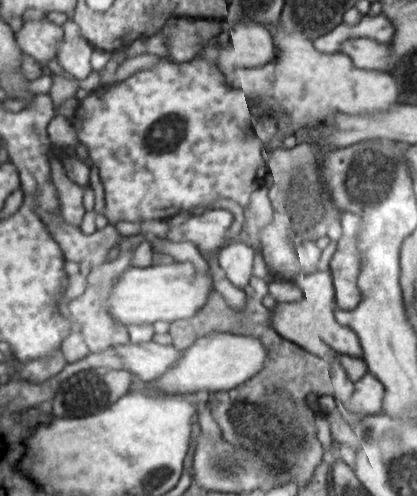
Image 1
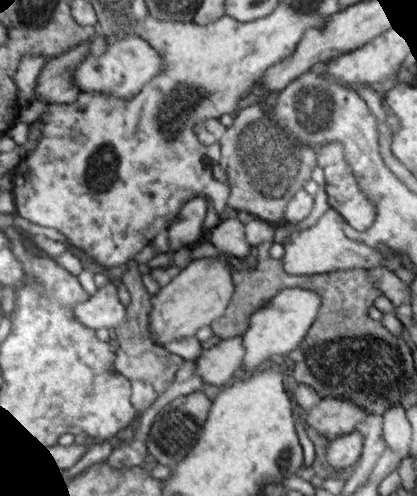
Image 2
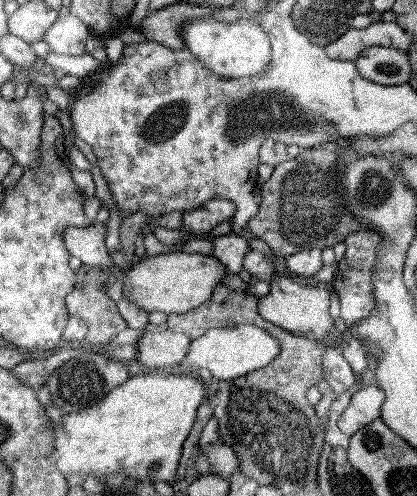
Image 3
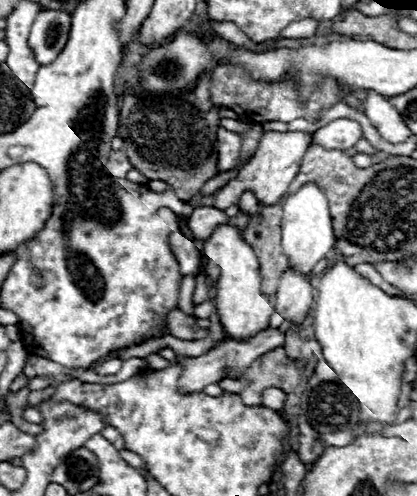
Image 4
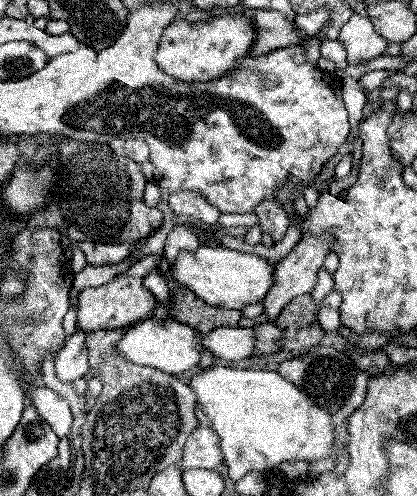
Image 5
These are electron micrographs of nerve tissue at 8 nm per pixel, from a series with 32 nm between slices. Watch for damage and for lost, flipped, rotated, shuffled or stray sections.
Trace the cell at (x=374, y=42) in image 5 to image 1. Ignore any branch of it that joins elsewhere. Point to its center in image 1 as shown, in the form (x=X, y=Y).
(x=76, y=60)

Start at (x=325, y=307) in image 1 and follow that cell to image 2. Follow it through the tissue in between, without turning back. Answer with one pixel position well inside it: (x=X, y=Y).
(x=324, y=248)

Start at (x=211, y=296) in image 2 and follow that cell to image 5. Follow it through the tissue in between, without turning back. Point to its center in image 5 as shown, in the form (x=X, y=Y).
(x=229, y=279)

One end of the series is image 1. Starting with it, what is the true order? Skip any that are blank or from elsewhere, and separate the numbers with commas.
1, 2, 3, 4, 5

